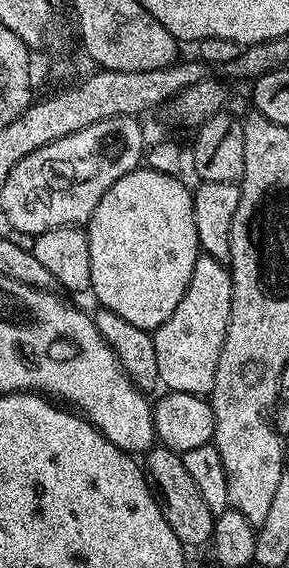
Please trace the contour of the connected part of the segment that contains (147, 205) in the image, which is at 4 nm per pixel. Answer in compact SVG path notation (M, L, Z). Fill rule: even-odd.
M142 165L119 177L119 181L103 193L103 201L87 224L91 249L91 295L98 299L96 302L100 306L111 309L111 313L119 313L123 321L131 321L131 325L139 325L139 329L150 333L163 325L163 321L175 313L175 305L183 301L187 281L191 281L191 269L195 269L199 254L193 193L181 181L178 176L159 173Z

